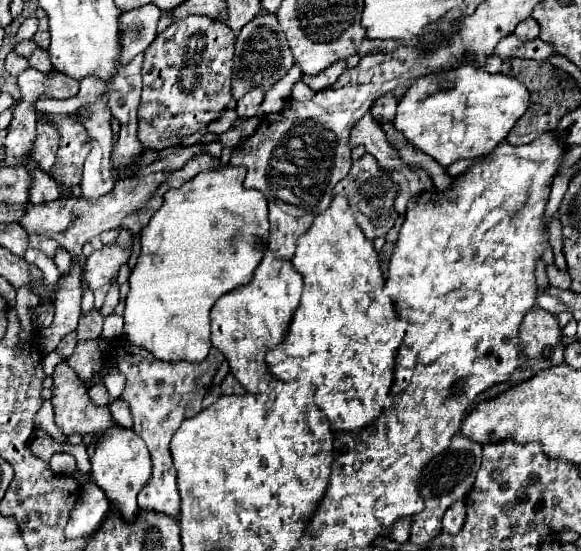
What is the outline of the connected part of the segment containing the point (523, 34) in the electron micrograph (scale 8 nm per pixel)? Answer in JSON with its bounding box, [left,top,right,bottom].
[514,18,538,40]

